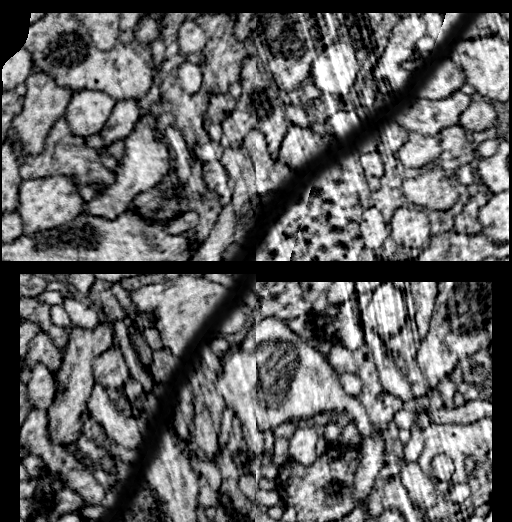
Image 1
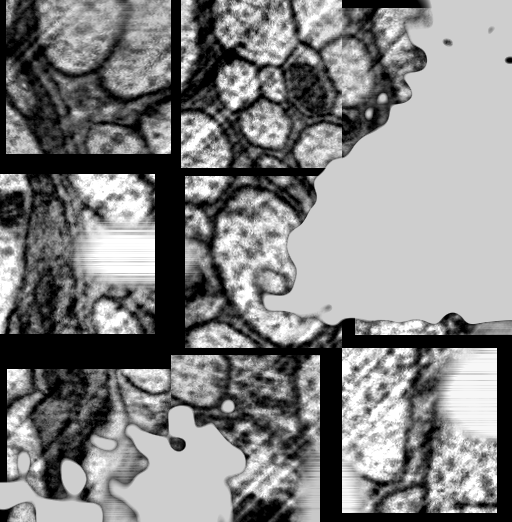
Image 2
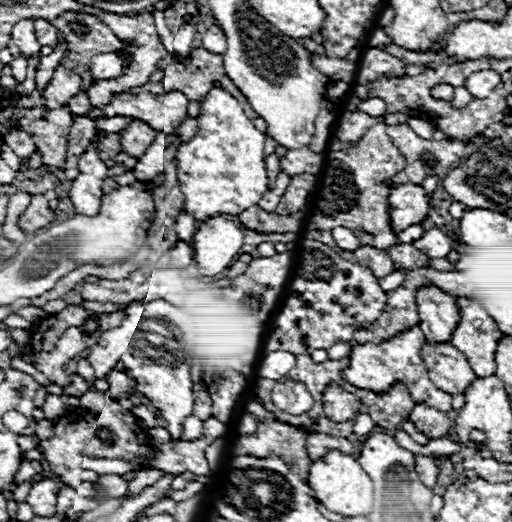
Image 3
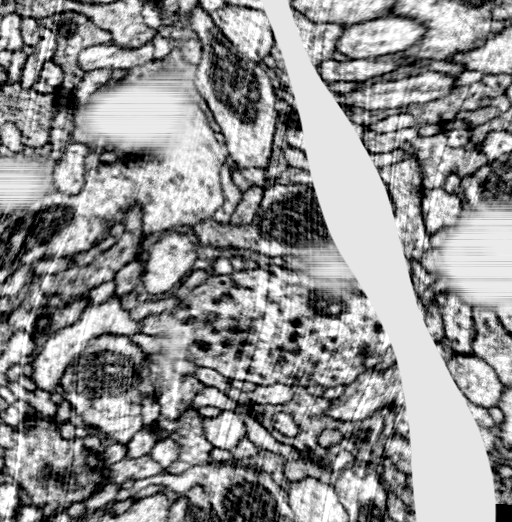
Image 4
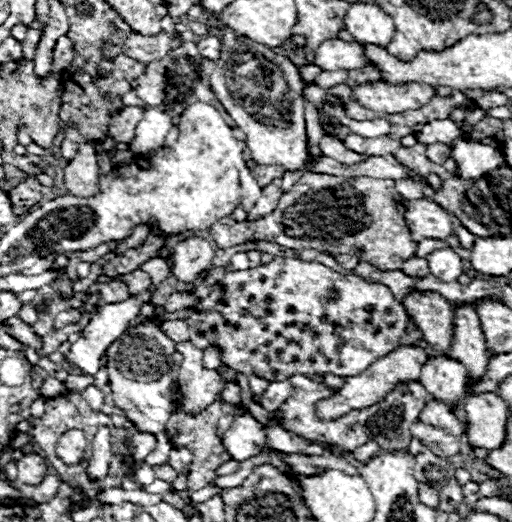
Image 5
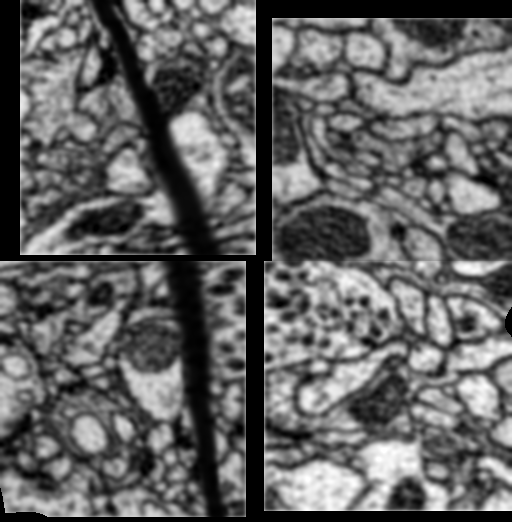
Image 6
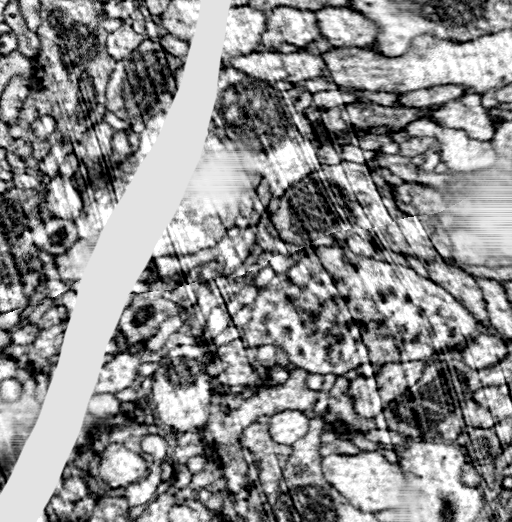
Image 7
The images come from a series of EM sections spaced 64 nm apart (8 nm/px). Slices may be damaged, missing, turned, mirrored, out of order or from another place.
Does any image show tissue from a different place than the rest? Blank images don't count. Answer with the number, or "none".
2

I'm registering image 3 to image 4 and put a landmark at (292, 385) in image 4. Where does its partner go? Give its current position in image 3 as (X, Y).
(288, 352)

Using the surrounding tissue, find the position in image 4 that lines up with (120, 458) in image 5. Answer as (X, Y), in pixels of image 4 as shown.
(96, 474)

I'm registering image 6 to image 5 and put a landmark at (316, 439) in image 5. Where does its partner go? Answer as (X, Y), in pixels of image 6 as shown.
(304, 432)

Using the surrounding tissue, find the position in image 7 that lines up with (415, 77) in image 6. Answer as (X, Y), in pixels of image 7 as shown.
(429, 56)

